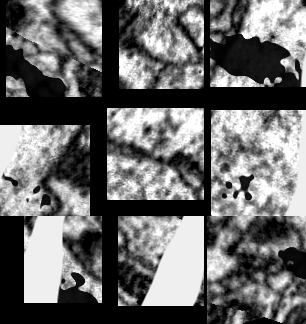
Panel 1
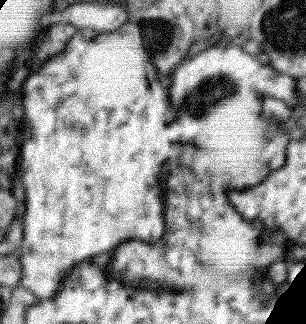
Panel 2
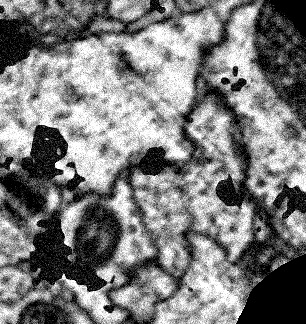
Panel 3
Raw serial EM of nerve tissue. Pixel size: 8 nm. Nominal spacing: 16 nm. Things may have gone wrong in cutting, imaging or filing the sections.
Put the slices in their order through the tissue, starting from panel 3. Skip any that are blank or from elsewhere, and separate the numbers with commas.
3, 2, 1

